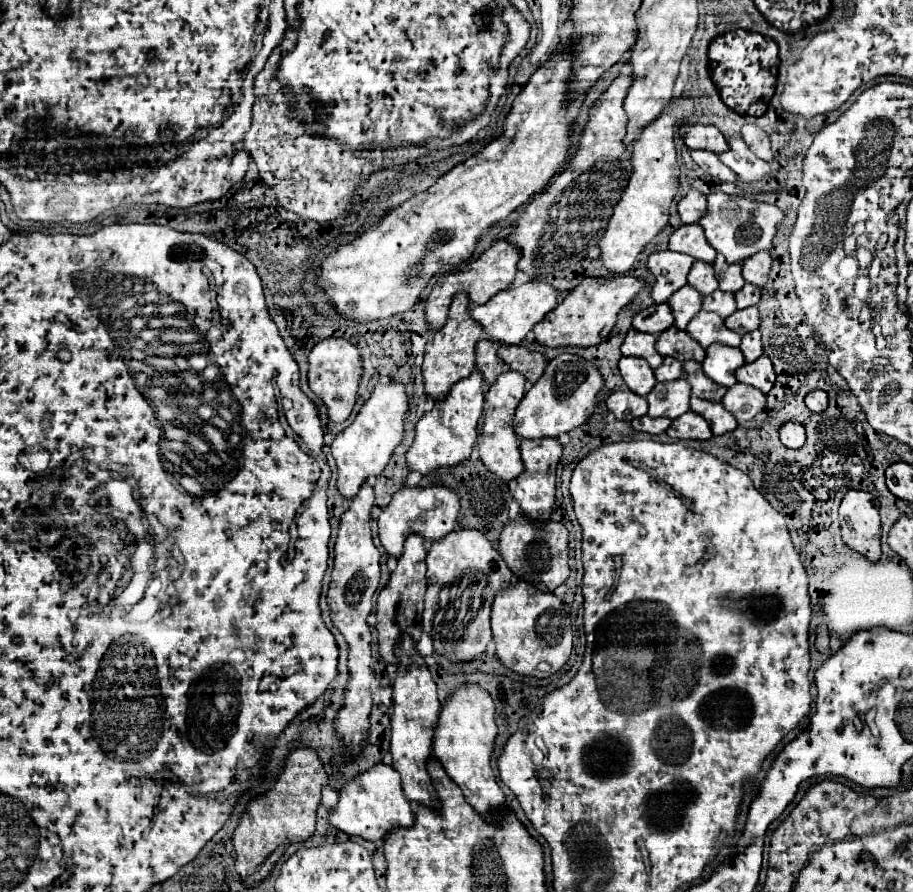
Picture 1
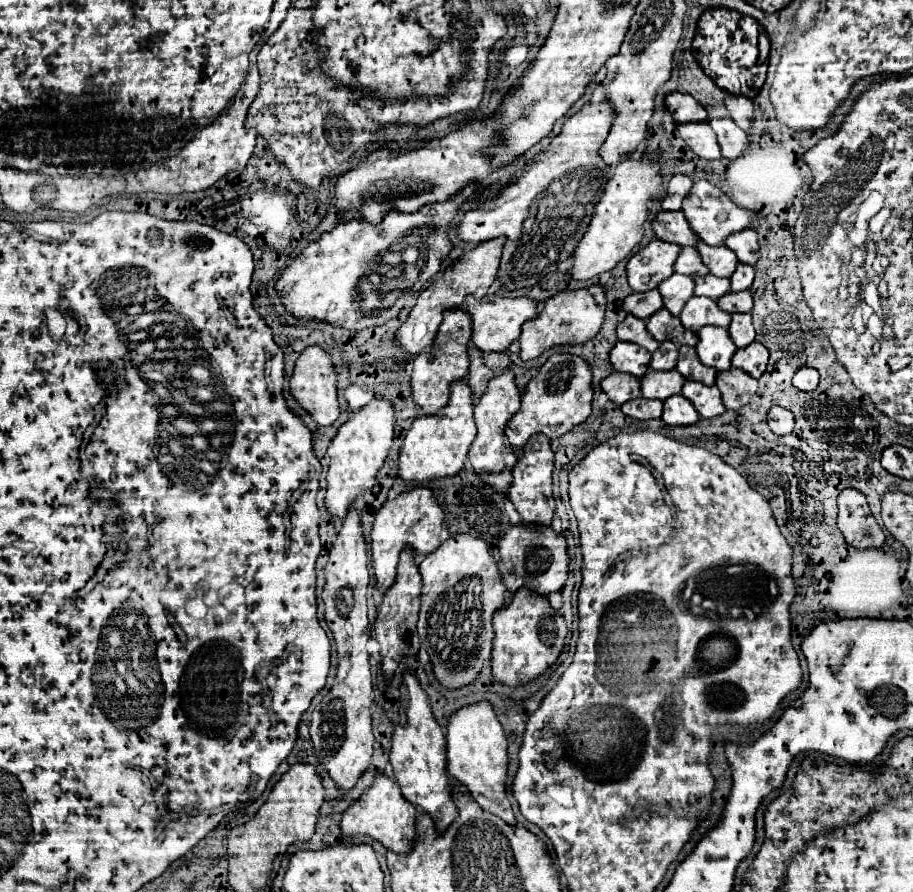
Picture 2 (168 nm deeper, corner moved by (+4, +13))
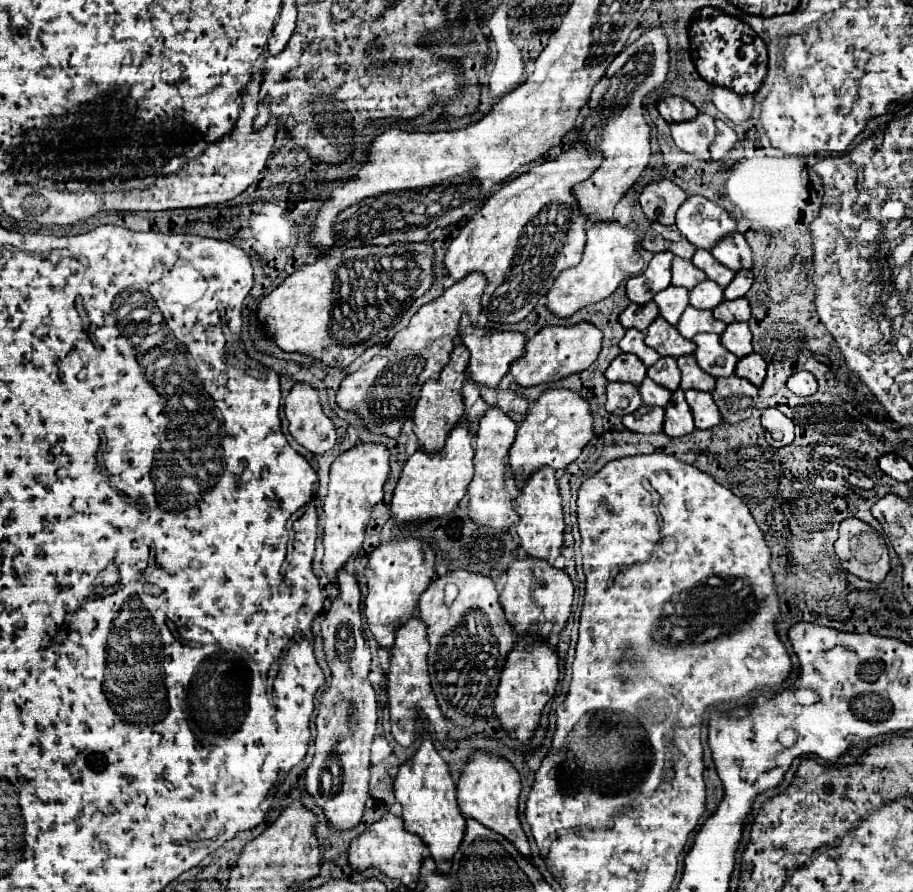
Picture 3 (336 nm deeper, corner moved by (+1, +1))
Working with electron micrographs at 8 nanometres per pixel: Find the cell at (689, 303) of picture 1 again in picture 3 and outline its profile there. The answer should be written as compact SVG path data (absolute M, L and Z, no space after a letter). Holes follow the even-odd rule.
M668 286L666 290L658 292L654 296L654 302L658 304L660 308L660 314L672 324L676 326L682 312L690 306L688 302L688 290L686 288L680 288L680 286Z

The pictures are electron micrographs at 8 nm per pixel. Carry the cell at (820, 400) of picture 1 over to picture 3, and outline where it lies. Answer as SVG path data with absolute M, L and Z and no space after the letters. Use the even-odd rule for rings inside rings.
M794 372L788 380L788 388L798 396L812 396L818 390L818 382L810 372Z

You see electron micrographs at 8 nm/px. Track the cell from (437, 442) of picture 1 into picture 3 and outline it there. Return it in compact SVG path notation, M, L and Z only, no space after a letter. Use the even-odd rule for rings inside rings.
M462 418L450 432L444 448L440 452L428 454L426 450L416 450L412 454L402 470L402 476L396 484L392 502L390 502L390 514L396 522L404 520L428 520L428 518L440 518L454 510L454 506L462 500L466 494L466 488L472 480L474 466L474 448L472 448L472 434L470 434L470 422Z

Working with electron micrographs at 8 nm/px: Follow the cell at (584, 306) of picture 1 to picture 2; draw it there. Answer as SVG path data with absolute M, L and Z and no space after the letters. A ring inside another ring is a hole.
M599 284L585 288L585 290L555 294L553 298L549 298L545 302L543 310L539 312L539 316L535 320L529 320L523 324L523 328L521 328L523 332L519 336L521 360L523 362L535 360L545 350L549 350L553 346L585 344L587 340L591 340L599 332L599 328L603 324L603 314L605 314L605 290Z

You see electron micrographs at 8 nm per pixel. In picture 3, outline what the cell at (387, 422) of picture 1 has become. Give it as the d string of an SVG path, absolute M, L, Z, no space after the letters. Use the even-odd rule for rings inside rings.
M360 442L354 448L340 454L330 468L328 494L324 498L324 570L330 580L336 578L336 572L348 564L352 556L362 550L362 540L366 526L372 514L372 508L382 502L382 486L390 472L390 450L378 442Z

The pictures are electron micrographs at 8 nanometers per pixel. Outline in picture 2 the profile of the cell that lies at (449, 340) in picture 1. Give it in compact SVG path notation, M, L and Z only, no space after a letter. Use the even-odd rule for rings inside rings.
M451 310L445 312L435 344L415 358L411 374L411 396L427 416L437 414L449 402L453 382L465 380L469 370L469 354L467 354L469 342L471 342L471 318L463 310Z

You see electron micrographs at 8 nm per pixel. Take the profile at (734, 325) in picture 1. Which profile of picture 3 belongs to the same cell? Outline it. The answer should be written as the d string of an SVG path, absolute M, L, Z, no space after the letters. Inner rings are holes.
M746 298L738 300L724 300L714 308L714 318L726 324L732 322L748 322L750 320L750 304Z

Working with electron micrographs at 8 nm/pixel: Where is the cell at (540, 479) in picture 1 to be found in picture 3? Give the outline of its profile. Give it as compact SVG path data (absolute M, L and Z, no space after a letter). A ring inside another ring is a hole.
M550 466L536 470L526 480L520 496L514 500L514 510L520 516L520 524L516 530L520 546L526 550L528 556L536 556L554 564L564 540L564 514L562 514L562 498L558 492L558 480Z

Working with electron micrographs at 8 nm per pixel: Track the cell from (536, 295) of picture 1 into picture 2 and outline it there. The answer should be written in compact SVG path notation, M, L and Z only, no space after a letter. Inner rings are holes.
M467 296L465 310L471 314L473 322L473 344L479 352L503 352L507 350L521 334L521 326L527 320L533 320L537 316L537 304L529 298L501 298L501 296L485 296L481 300Z

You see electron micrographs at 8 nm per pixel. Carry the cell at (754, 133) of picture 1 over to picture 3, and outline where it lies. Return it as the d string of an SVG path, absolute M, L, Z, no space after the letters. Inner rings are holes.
M718 86L714 88L712 102L734 124L742 124L742 122L750 120L750 114L752 114L752 108L754 108L752 96L738 96L738 94L734 94L726 88L718 88Z

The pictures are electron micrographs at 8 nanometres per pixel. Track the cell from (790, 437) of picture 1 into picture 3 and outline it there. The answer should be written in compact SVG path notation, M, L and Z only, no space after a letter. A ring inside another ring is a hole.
M766 408L762 412L762 426L764 426L764 434L766 434L768 444L774 448L788 446L794 440L792 420L774 408Z

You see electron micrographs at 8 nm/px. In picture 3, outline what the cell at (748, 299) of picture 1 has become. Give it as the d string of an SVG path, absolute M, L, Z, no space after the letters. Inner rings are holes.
M738 270L736 278L732 280L732 284L724 290L724 298L726 300L736 300L746 296L746 292L752 286L752 272L750 270Z

